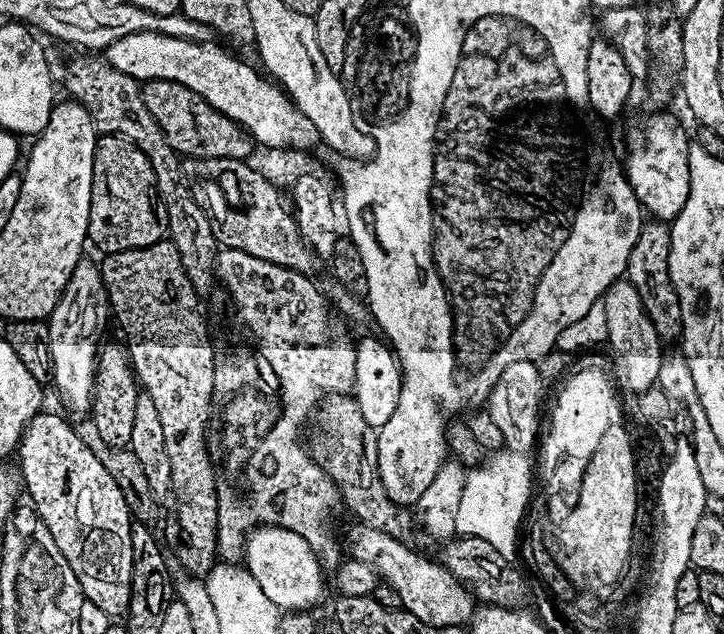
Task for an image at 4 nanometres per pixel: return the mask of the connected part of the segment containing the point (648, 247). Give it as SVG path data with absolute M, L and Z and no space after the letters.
M655 218L641 223L638 242L634 242L634 250L630 250L628 267L626 269L626 279L638 290L638 298L642 298L642 306L654 322L654 330L660 335L661 341L668 340L679 341L684 335L684 323L682 322L682 306L678 302L678 294L674 290L674 282L670 278L670 238L672 237L671 227L667 223L661 222Z

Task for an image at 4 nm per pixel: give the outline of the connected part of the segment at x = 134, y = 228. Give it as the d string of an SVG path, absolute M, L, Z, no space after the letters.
M97 135L88 240L96 243L101 253L107 254L157 244L165 239L167 231L166 210L156 188L150 158L146 158L146 154L124 136Z

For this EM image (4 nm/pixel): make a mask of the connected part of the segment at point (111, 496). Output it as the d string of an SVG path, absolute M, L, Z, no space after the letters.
M42 410L35 415L20 436L16 456L25 493L29 494L29 501L72 567L85 599L94 602L94 606L101 608L109 618L123 617L127 613L132 592L133 542L130 530L133 519L130 510L116 480L90 448L84 445L71 421L65 415L62 417L48 411Z

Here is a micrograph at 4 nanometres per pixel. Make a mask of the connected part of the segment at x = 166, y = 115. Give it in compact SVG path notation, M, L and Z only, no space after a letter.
M166 78L143 81L140 89L142 102L146 102L146 110L158 122L162 134L166 134L166 142L179 152L181 157L194 159L236 159L247 161L254 141L247 131L226 114L214 110L206 98L194 94L182 82L170 82Z

